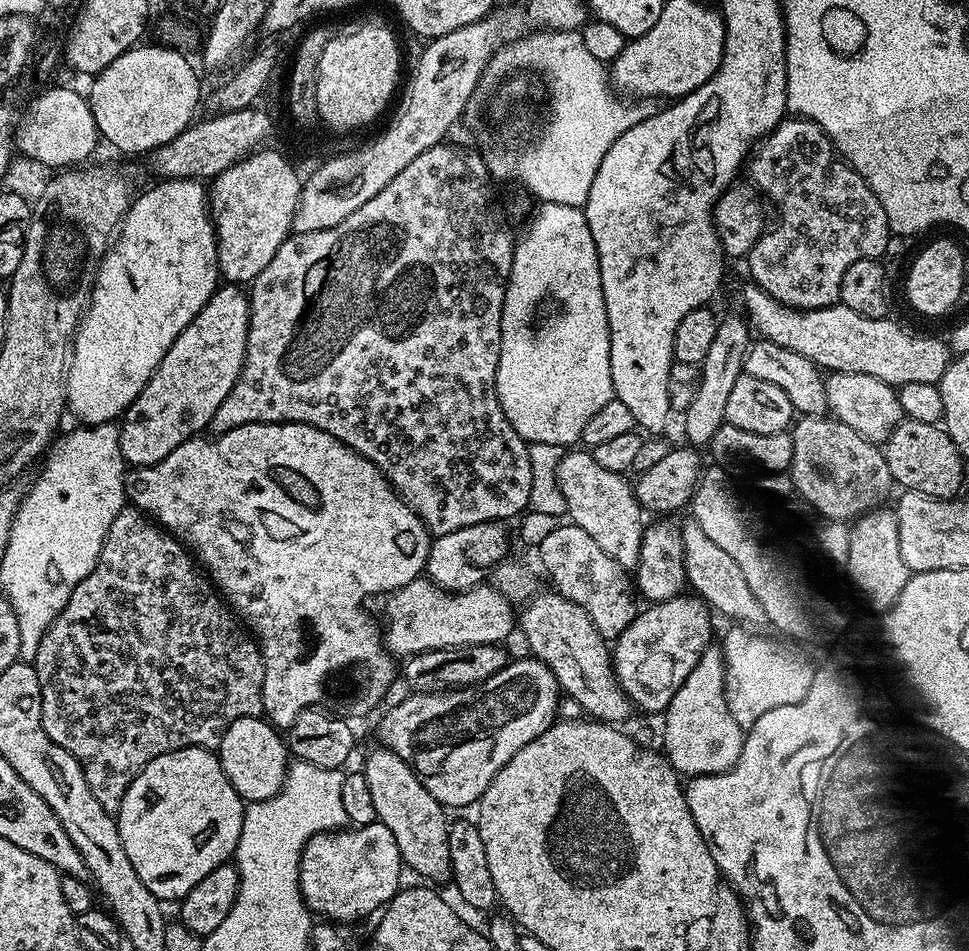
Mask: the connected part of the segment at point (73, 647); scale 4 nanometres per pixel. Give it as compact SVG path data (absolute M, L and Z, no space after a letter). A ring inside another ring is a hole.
M131 506L118 510L118 518L110 522L110 530L106 534L94 570L90 570L90 574L86 574L86 578L82 578L82 582L74 586L74 594L70 594L58 618L54 618L46 634L42 634L42 642L38 642L38 654L34 663L42 690L42 726L46 734L80 763L94 798L107 812L113 814L120 811L120 803L132 779L151 760L158 758L158 754L183 748L219 749L222 734L226 734L226 730L234 722L238 722L238 718L264 716L264 663L260 657L259 644L249 635L245 625L237 619L231 607L222 599L221 593L214 587L211 579L198 567L189 549L171 532L149 519L140 509Z

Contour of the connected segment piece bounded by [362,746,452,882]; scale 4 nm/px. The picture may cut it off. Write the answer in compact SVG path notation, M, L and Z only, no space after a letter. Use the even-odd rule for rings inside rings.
M376 746L376 749L365 758L362 771L366 783L370 785L370 799L374 802L376 819L386 826L386 830L390 830L390 834L394 834L394 842L398 842L398 854L403 867L413 868L418 875L425 876L428 879L425 881L428 882L447 881L451 877L452 867L450 866L450 842L448 841L450 820L449 817L444 817L446 815L444 805L436 801L434 794L430 794L426 786L422 786L416 771L402 758L398 758L398 754L394 754L386 747Z

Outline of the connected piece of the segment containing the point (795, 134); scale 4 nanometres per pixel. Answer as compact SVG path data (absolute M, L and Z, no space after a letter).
M781 120L776 129L756 145L746 164L746 176L769 205L776 204L776 225L761 234L746 257L751 283L788 308L799 308L801 312L829 308L840 299L842 274L846 274L854 262L883 257L887 250L890 229L882 202L878 202L874 190L870 190L868 183L837 152L835 144L813 120Z

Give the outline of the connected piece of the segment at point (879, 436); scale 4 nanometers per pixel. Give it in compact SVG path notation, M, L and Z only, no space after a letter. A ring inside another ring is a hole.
M833 372L827 377L824 385L827 411L835 419L850 426L850 430L858 430L862 438L878 445L883 445L890 433L900 425L901 420L905 419L897 393L897 389L891 384L882 382L882 378L857 372Z

